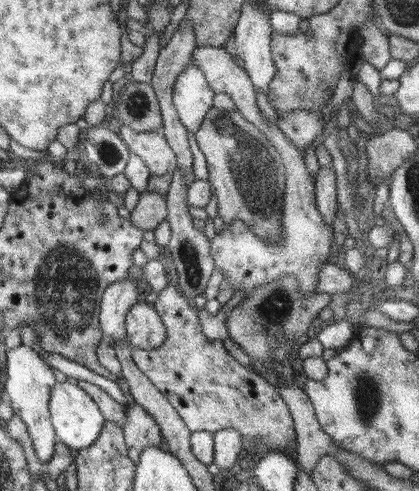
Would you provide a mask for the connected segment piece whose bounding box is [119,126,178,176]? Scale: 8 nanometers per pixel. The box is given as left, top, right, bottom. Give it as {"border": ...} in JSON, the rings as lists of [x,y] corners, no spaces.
{"border":[[[120,126],[119,137],[132,153],[137,154],[152,175],[173,173],[177,168],[175,152],[170,148],[163,133],[158,131],[136,132],[128,126]]]}

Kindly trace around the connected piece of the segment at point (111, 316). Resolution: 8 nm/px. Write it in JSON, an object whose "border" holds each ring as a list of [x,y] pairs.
{"border":[[[132,277],[113,282],[106,287],[101,298],[100,330],[110,343],[127,338],[125,316],[138,301],[137,282]]]}

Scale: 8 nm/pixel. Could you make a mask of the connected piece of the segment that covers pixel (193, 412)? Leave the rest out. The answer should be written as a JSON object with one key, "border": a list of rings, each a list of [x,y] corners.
{"border":[[[169,285],[159,292],[154,307],[159,313],[166,329],[166,340],[152,350],[141,350],[131,347],[131,357],[140,372],[143,372],[150,382],[168,399],[168,402],[178,412],[181,419],[191,432],[207,430],[216,432],[220,429],[231,428],[237,430],[246,445],[258,447],[268,444],[268,451],[278,449],[290,453],[297,459],[295,446],[297,434],[295,433],[292,415],[287,404],[283,401],[277,387],[271,385],[262,375],[238,363],[230,353],[229,346],[221,340],[212,341],[202,333],[202,327],[197,311],[190,307],[189,299],[178,291],[178,288]]]}

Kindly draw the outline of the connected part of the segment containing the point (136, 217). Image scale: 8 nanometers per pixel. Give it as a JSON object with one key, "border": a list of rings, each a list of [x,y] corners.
{"border":[[[146,190],[139,196],[139,201],[131,213],[132,224],[141,231],[154,230],[167,215],[165,195]]]}

